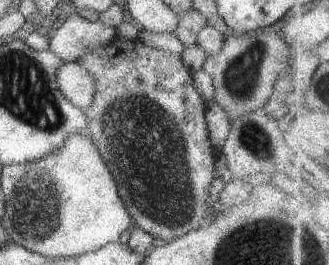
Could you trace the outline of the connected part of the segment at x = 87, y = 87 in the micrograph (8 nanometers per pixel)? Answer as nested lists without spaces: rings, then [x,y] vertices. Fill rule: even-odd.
[[[78,61],[62,62],[55,75],[60,92],[74,106],[86,110],[92,104],[95,80]]]

